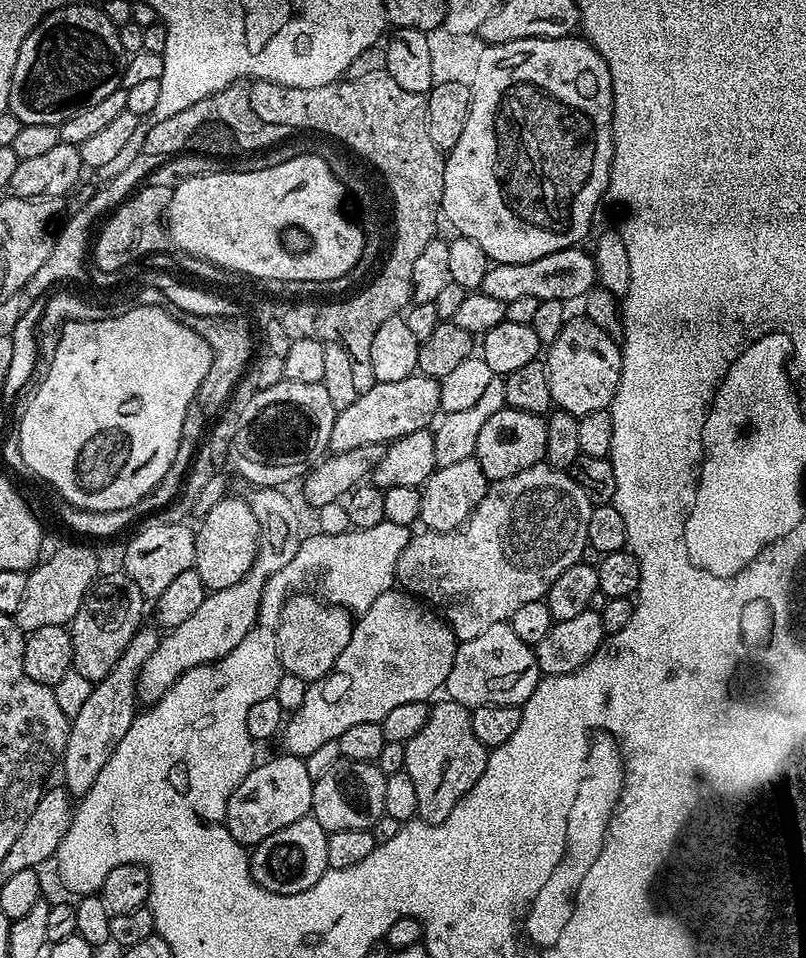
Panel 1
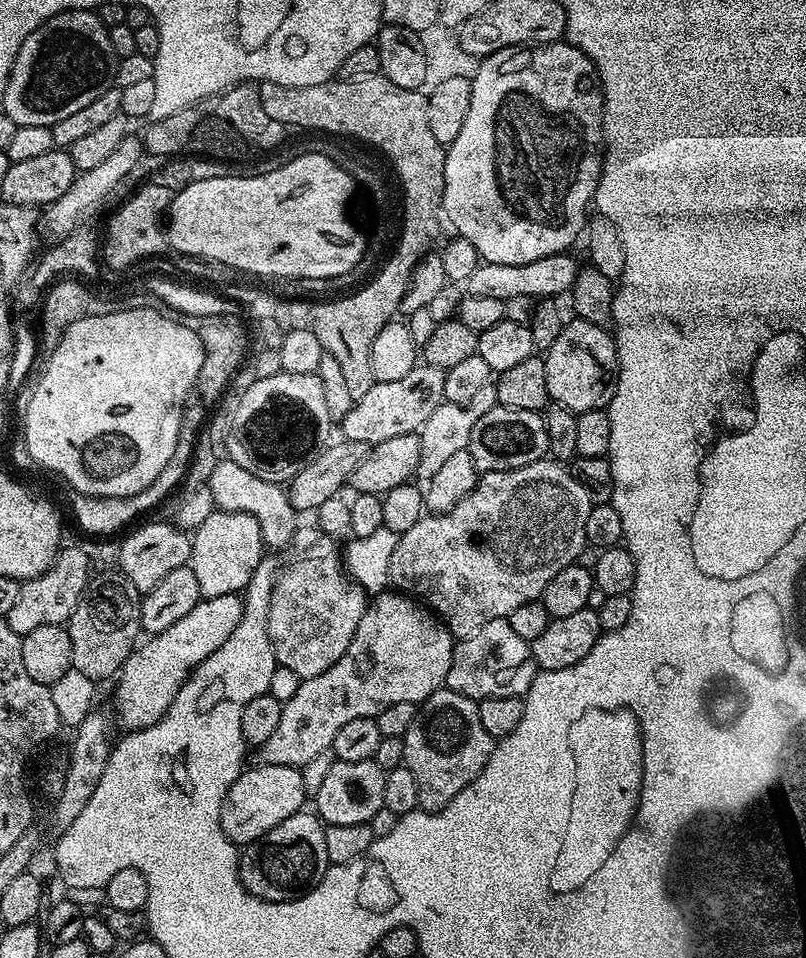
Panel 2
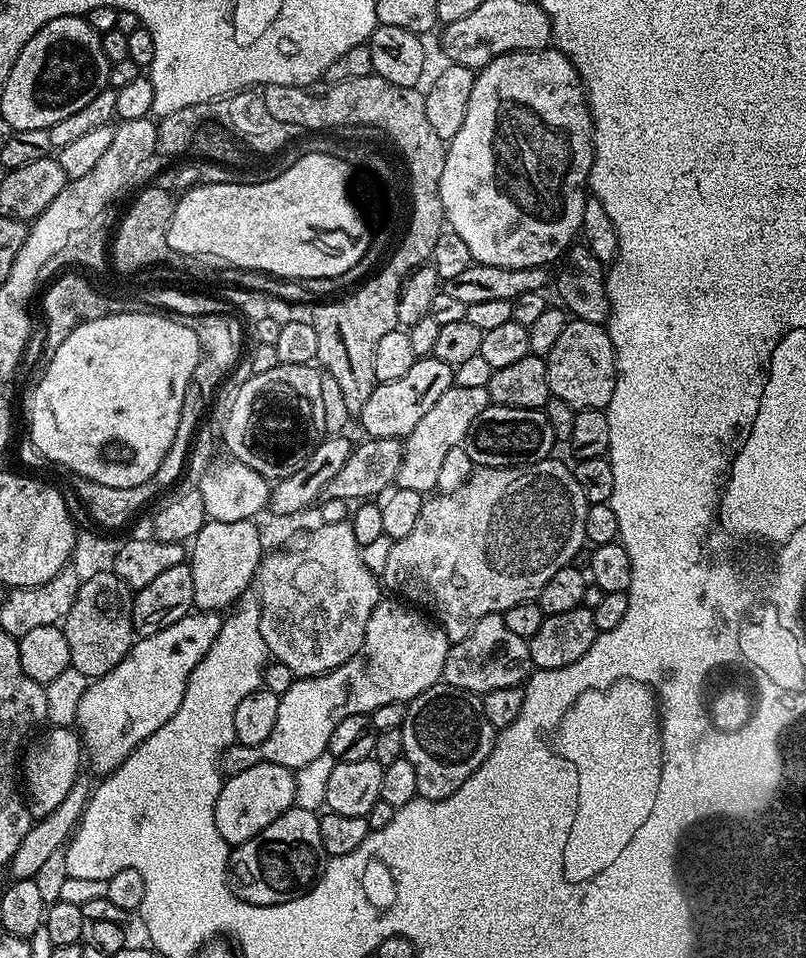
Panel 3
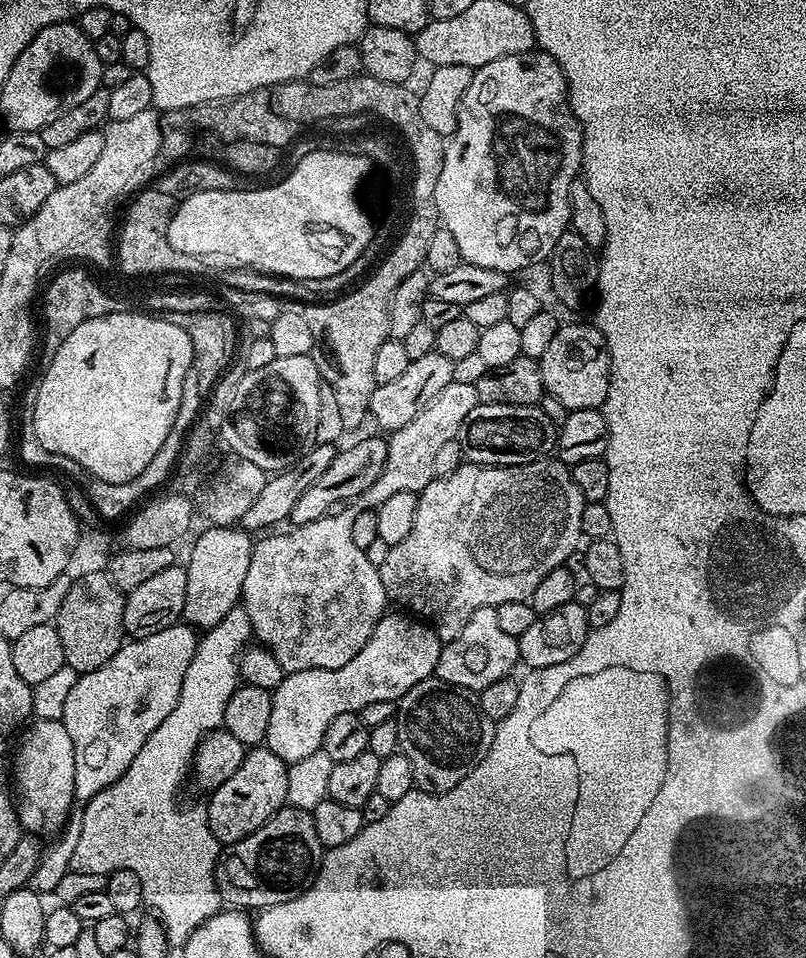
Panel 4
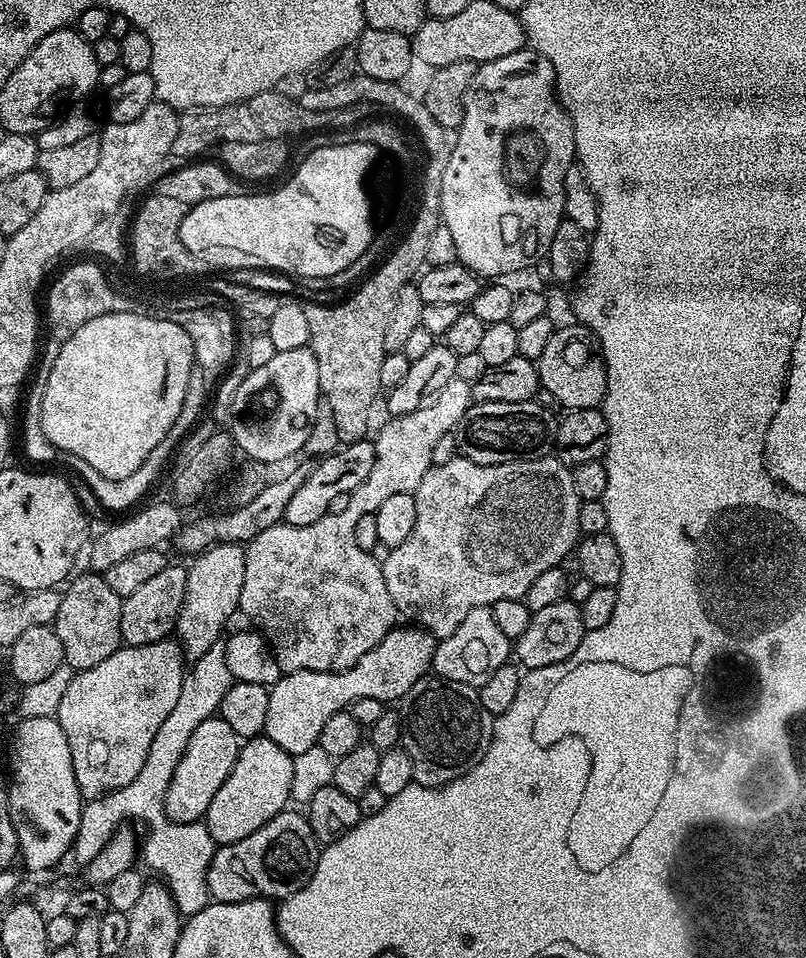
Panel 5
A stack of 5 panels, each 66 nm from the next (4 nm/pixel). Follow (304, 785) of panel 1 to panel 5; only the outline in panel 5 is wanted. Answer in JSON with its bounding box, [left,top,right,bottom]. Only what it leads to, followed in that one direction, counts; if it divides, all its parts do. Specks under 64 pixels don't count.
[206,734,294,845]

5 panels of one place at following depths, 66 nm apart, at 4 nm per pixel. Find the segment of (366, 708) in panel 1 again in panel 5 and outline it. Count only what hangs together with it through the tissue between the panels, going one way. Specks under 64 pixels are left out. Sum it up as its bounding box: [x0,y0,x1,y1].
[270,626,437,756]

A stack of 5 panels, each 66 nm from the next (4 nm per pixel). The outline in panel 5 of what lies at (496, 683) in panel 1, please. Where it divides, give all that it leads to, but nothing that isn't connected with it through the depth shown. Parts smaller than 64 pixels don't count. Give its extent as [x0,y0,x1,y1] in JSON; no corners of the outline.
[431,607,514,690]

